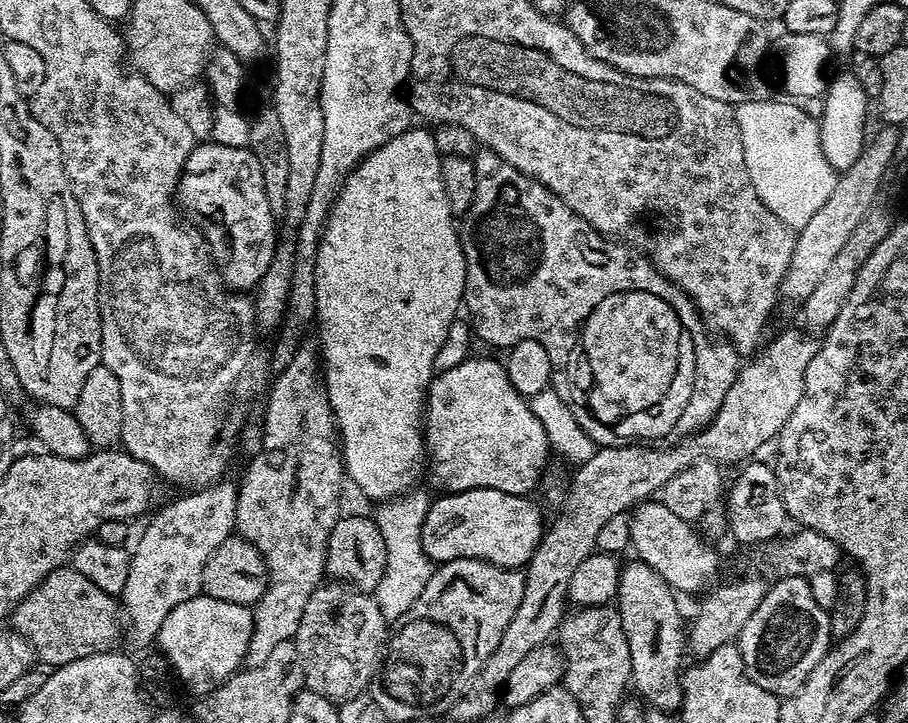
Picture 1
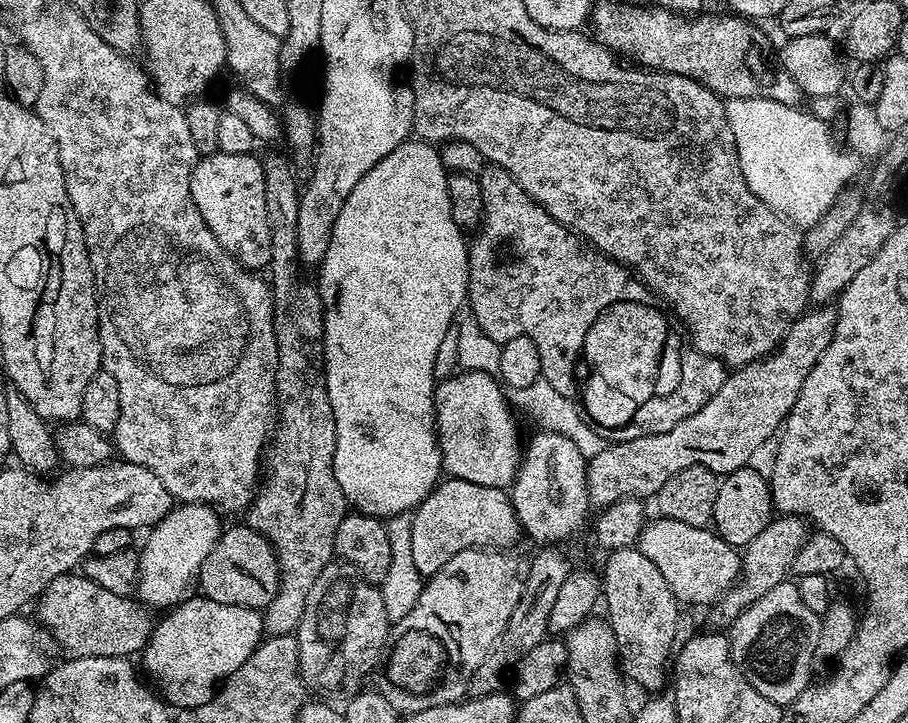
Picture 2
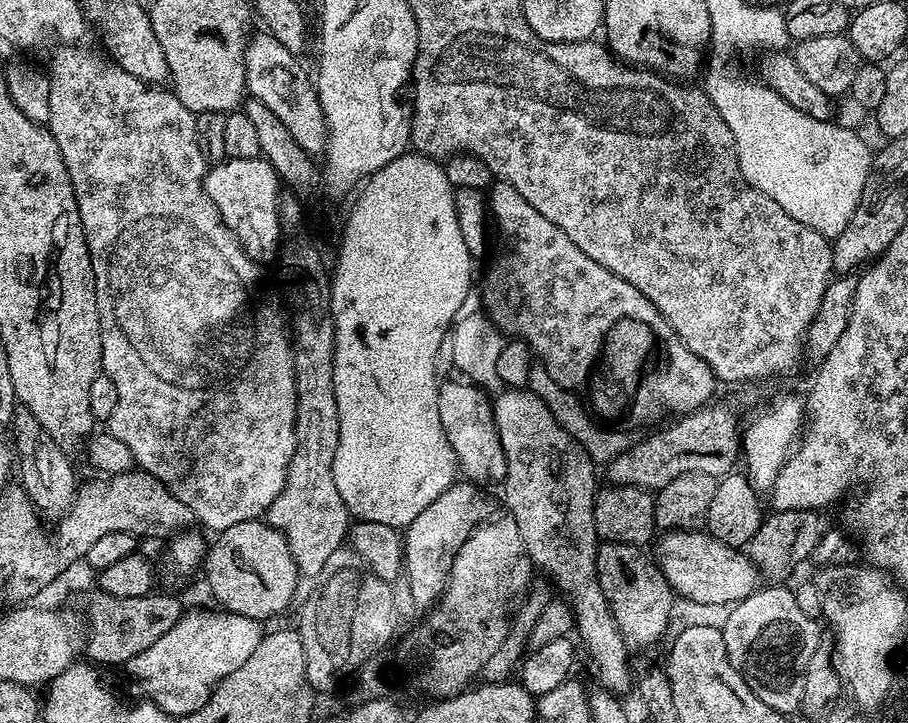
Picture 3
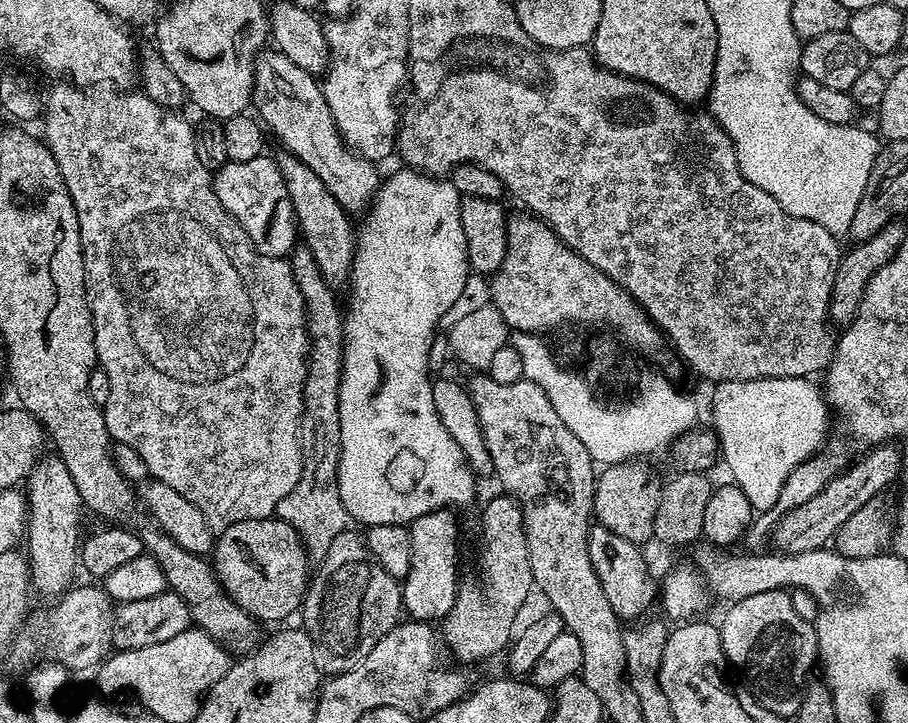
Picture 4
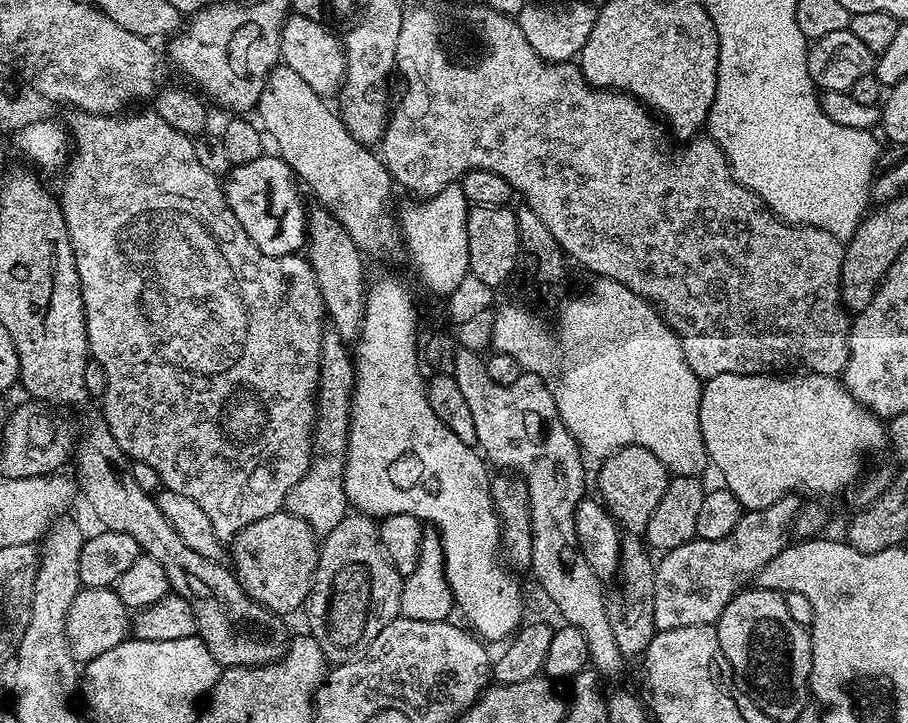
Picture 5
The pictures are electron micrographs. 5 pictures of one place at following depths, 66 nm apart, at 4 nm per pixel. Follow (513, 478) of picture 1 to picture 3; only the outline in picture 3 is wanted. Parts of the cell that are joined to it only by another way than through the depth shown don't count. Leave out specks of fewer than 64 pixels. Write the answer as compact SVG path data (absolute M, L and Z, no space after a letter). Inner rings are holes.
M460 378L456 379L458 380L452 380L449 384L447 382L441 383L440 393L438 394L438 415L442 418L442 430L446 430L446 438L450 438L450 446L456 455L459 471L463 475L465 472L466 475L464 476L477 486L487 486L486 484L492 484L495 480L496 483L503 481L506 474L506 458L498 438L489 393L471 382L465 382Z

